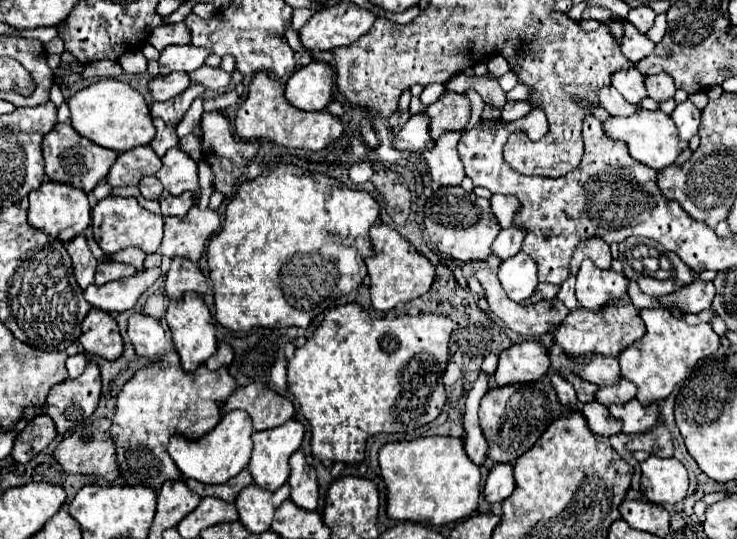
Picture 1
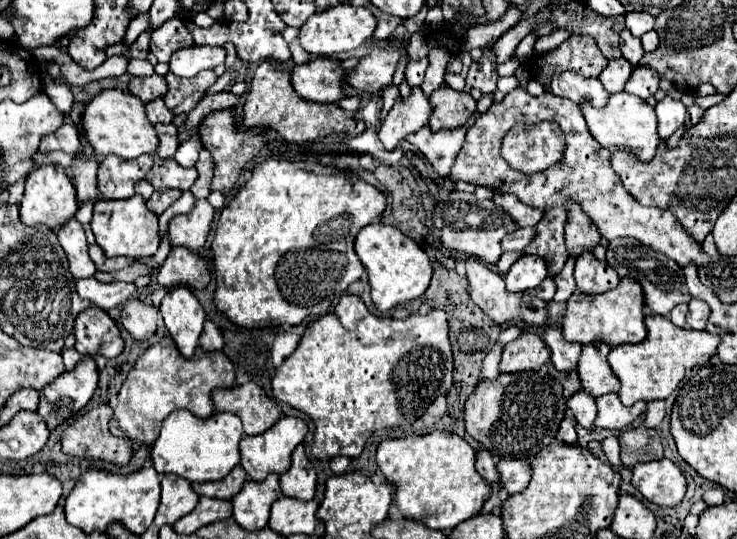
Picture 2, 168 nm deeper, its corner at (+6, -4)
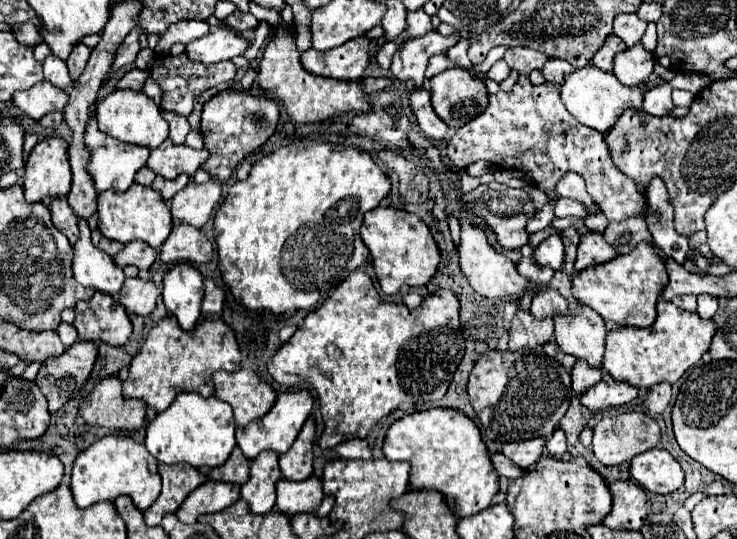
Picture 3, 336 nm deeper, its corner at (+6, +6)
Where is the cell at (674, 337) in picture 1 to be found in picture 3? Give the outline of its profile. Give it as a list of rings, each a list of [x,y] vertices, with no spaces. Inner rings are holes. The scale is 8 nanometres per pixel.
[[[660,298],[658,318],[652,326],[620,326],[606,334],[602,368],[616,380],[630,380],[630,384],[636,388],[652,388],[660,382],[674,384],[690,366],[702,358],[704,352],[708,352],[716,328],[718,326],[714,320],[702,320],[696,312],[682,310],[670,300]]]

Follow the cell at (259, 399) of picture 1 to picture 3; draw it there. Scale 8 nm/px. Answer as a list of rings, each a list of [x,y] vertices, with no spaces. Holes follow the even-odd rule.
[[[218,370],[212,374],[212,382],[216,386],[216,398],[232,406],[238,426],[262,418],[276,402],[274,388],[250,370]]]

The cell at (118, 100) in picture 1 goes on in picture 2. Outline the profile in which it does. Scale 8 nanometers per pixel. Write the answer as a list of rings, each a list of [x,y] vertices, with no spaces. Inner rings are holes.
[[[118,88],[100,90],[84,106],[80,116],[80,128],[98,156],[114,154],[120,158],[138,158],[142,154],[152,154],[158,144],[156,130],[146,118],[144,104],[130,92],[124,92]]]

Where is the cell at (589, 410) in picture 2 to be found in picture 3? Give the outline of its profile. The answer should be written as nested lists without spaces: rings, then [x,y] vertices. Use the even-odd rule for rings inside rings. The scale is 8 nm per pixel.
[[[576,360],[572,368],[572,388],[576,394],[582,394],[586,388],[594,386],[602,378],[602,370],[590,366],[586,360]]]

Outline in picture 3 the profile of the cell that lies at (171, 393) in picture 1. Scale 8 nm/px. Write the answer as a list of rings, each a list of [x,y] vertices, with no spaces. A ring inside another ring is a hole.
[[[166,316],[150,330],[142,350],[134,356],[128,382],[124,382],[124,396],[140,398],[156,408],[156,412],[162,412],[180,392],[198,392],[204,398],[212,396],[212,374],[216,370],[234,372],[236,368],[240,368],[238,342],[222,318],[200,318],[190,332],[184,332],[174,316]]]

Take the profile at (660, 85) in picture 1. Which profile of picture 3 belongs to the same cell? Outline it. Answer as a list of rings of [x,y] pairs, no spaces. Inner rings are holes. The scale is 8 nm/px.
[[[634,44],[614,56],[614,76],[628,86],[636,86],[648,78],[654,70],[654,56],[642,46]]]

